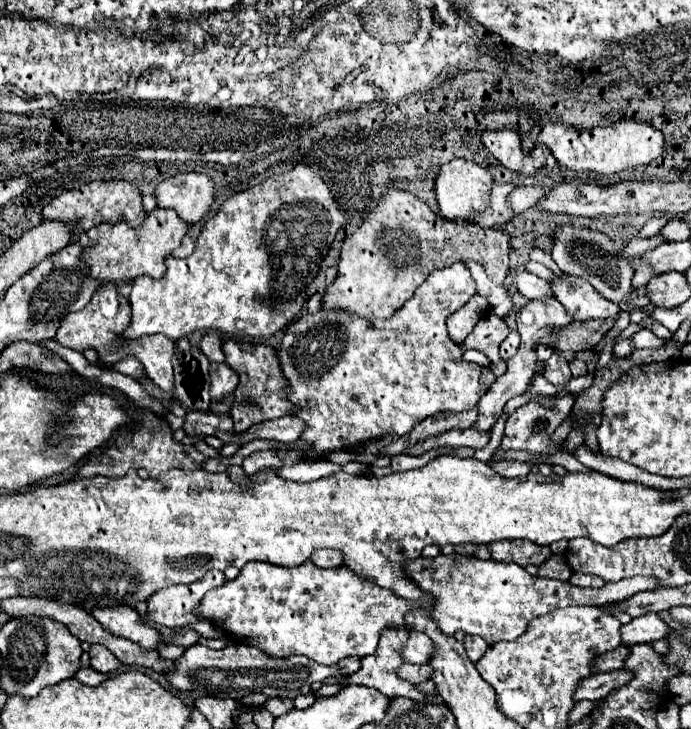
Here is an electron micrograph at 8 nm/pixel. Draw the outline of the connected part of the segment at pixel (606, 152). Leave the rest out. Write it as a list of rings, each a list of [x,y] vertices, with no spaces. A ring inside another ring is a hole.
[[[620,120],[608,126],[596,128],[574,128],[560,122],[546,122],[538,128],[536,142],[544,142],[552,156],[560,162],[562,168],[574,170],[578,174],[588,174],[590,178],[620,174],[626,168],[638,168],[656,160],[664,150],[664,136],[660,130],[650,124],[636,120]]]

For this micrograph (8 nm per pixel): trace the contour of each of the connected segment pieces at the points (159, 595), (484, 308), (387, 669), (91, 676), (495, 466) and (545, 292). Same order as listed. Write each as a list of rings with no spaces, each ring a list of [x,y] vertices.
[[[208,570],[204,578],[192,582],[192,584],[178,584],[170,586],[164,590],[158,590],[148,598],[148,612],[146,612],[146,622],[156,624],[156,626],[168,626],[168,628],[180,628],[186,624],[196,622],[198,618],[194,616],[194,608],[200,604],[202,596],[218,588],[226,582],[224,572],[218,570]]]
[[[476,294],[476,298],[472,298],[462,310],[458,310],[458,314],[450,316],[450,320],[448,320],[450,338],[454,342],[464,342],[464,338],[472,332],[472,328],[488,312],[488,308],[490,308],[488,302]]]
[[[390,626],[388,630],[384,630],[384,634],[380,634],[380,644],[378,644],[376,652],[374,652],[372,656],[364,656],[364,658],[360,660],[360,670],[354,672],[354,674],[350,674],[348,678],[344,678],[342,684],[344,684],[344,686],[348,686],[348,684],[370,686],[370,688],[376,688],[376,690],[380,690],[382,694],[386,694],[386,696],[390,696],[390,698],[406,696],[406,698],[412,698],[412,700],[416,700],[416,702],[440,702],[440,704],[442,704],[442,698],[440,698],[440,696],[424,696],[422,692],[416,690],[414,684],[410,684],[410,682],[406,682],[406,680],[402,680],[402,678],[396,676],[396,670],[398,670],[400,664],[402,664],[402,658],[400,658],[400,652],[398,652],[398,650],[400,650],[400,646],[404,644],[404,640],[408,640],[408,630],[406,630],[404,626],[396,626],[396,628]]]
[[[80,668],[80,670],[76,672],[76,678],[78,678],[82,684],[86,684],[86,686],[96,686],[96,684],[104,682],[104,680],[108,678],[108,674],[100,674],[100,672],[92,670],[92,668]]]
[[[502,460],[502,462],[490,462],[492,470],[498,472],[504,478],[518,478],[526,476],[532,468],[528,462],[518,462],[518,460]]]
[[[528,270],[524,272],[510,272],[512,276],[512,284],[516,286],[516,290],[528,298],[528,300],[544,300],[544,298],[550,298],[552,296],[552,290],[550,290],[550,282],[548,280],[542,280],[534,274],[530,274]]]

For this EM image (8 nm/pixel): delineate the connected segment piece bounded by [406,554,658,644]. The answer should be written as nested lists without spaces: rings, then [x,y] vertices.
[[[462,554],[416,558],[408,562],[406,572],[426,594],[434,596],[436,606],[432,610],[432,616],[444,634],[452,636],[454,632],[462,630],[466,634],[484,638],[488,644],[516,640],[526,630],[532,618],[542,616],[554,608],[604,606],[630,598],[632,594],[658,588],[656,578],[644,576],[604,584],[602,588],[580,588],[570,582],[530,576],[522,566],[514,562],[504,564],[496,560],[478,560],[474,556]]]

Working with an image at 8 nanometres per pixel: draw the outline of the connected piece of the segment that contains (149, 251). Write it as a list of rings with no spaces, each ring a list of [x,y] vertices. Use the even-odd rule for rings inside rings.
[[[156,208],[148,214],[142,226],[130,228],[126,222],[118,224],[98,224],[90,228],[86,234],[88,238],[96,238],[94,246],[88,246],[82,252],[82,258],[88,262],[92,276],[100,282],[122,282],[122,280],[134,280],[142,274],[148,274],[152,278],[160,278],[166,272],[164,260],[170,256],[182,242],[182,238],[188,232],[188,224],[168,208]]]

